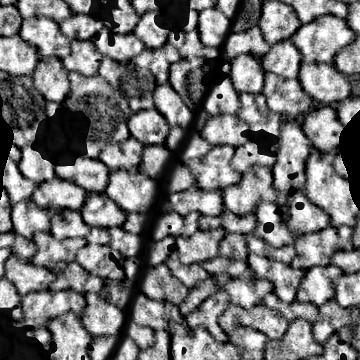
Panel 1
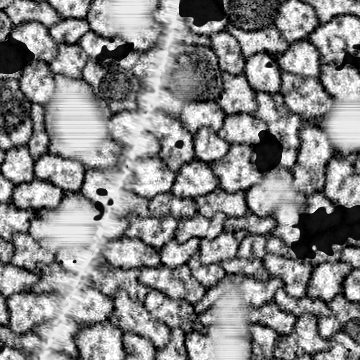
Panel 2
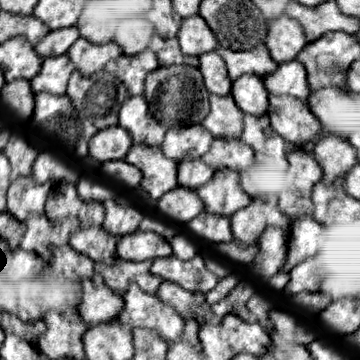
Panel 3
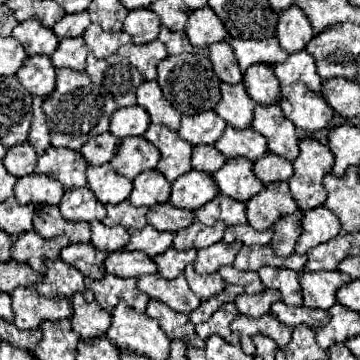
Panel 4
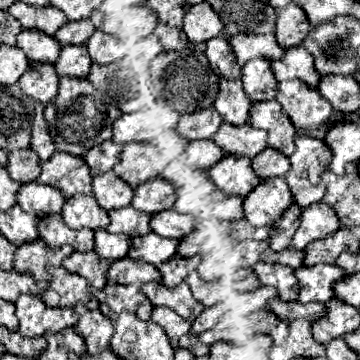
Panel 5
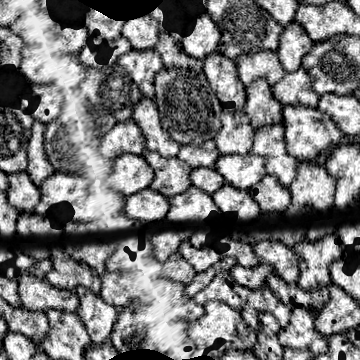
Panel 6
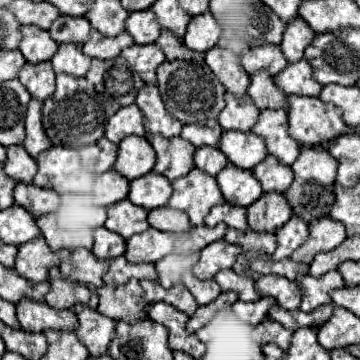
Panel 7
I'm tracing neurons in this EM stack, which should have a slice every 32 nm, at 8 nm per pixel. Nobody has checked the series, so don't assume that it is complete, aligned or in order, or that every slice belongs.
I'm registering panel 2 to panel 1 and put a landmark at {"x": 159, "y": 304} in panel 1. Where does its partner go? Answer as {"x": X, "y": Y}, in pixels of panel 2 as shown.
{"x": 176, "y": 302}

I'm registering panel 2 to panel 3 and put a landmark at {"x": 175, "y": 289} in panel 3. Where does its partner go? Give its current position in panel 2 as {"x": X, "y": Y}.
{"x": 163, "y": 299}

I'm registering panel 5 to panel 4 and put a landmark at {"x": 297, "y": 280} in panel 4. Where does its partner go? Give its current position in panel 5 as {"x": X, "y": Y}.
{"x": 294, "y": 274}

